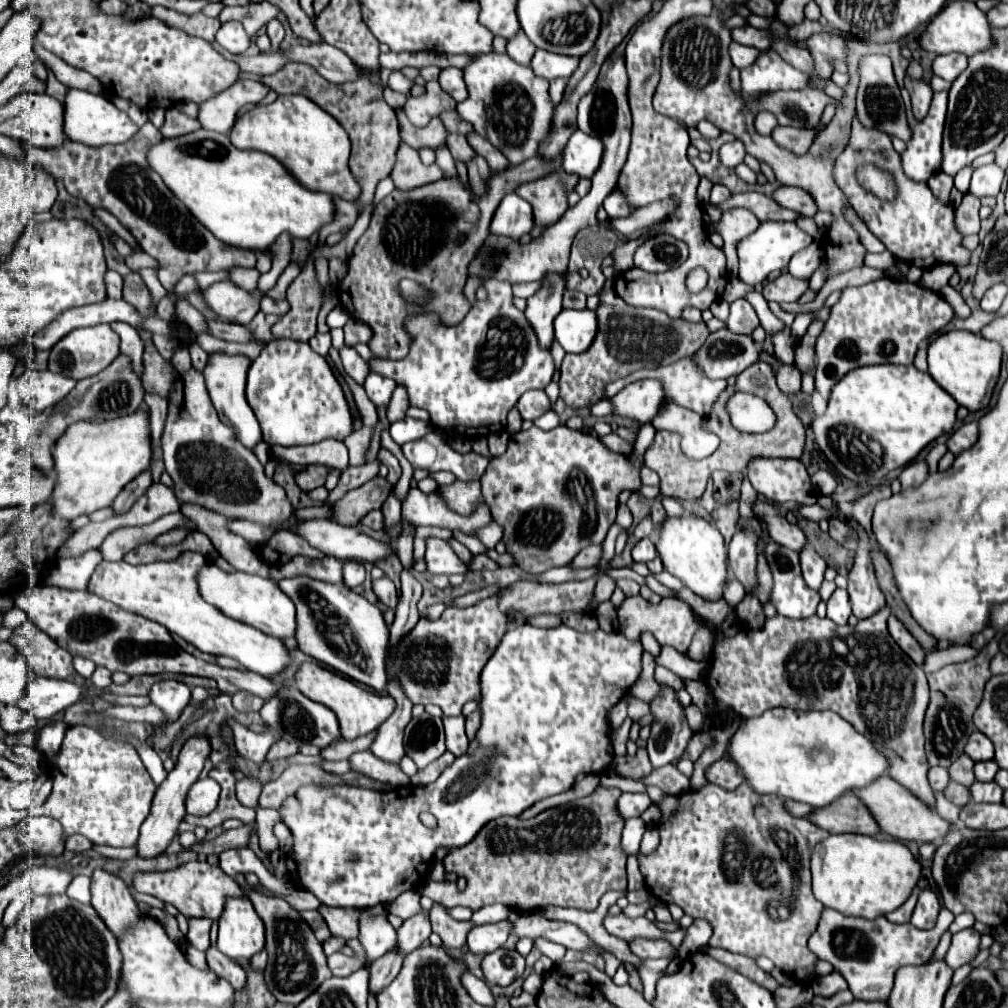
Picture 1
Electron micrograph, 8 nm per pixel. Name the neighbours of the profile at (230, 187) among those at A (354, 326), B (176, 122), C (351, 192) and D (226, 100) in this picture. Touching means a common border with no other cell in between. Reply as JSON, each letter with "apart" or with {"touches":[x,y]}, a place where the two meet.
{"A":"apart","B":{"touches":[182,134]},"C":{"touches":[280,163]},"D":{"touches":[214,131]}}

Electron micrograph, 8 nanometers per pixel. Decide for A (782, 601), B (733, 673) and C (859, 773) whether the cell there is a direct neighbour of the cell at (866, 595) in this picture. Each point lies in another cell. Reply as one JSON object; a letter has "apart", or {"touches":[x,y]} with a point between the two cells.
{"A":"apart","B":{"touches":[873,613]},"C":"apart"}

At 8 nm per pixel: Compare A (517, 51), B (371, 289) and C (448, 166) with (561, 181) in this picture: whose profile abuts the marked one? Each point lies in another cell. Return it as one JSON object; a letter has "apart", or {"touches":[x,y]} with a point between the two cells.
{"A":"apart","B":{"touches":[538,178]},"C":"apart"}

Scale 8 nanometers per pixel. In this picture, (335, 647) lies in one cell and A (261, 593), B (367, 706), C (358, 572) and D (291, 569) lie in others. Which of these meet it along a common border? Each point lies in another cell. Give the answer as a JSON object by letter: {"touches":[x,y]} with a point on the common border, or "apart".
{"A":{"touches":[292,603]},"B":{"touches":[349,678]},"C":{"touches":[348,586]},"D":{"touches":[311,578]}}

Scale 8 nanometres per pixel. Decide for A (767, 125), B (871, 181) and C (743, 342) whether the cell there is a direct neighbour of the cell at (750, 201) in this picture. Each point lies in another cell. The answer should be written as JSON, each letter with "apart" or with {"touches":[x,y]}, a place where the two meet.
{"A":"apart","B":"apart","C":"apart"}

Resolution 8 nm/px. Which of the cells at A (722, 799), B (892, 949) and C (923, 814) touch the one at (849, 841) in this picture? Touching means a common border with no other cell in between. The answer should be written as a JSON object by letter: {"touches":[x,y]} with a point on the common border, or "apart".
{"A":{"touches":[811,873]},"B":{"touches":[853,916]},"C":{"touches":[892,838]}}

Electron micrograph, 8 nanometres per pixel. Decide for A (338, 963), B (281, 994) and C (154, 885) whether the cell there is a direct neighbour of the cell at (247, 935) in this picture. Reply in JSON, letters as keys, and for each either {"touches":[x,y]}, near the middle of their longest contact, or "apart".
{"A":"apart","B":{"touches":[259,917]},"C":{"touches":[224,903]}}

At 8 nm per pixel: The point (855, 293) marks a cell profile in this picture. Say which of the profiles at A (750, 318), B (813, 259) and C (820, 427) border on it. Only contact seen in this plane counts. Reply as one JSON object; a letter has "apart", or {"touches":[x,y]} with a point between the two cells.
{"A":"apart","B":"apart","C":{"touches":[866,365]}}

